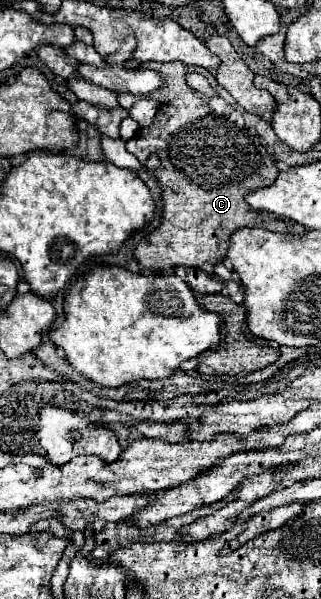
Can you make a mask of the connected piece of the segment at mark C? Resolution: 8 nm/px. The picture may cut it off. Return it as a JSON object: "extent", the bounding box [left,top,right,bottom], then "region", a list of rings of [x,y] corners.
{"extent":[127,61,305,271],"region":[[[179,61],[173,63],[141,63],[141,69],[153,69],[161,73],[165,79],[165,87],[161,91],[150,95],[152,99],[161,101],[161,107],[153,119],[153,125],[139,129],[129,141],[127,141],[127,151],[133,153],[143,165],[147,163],[149,155],[159,155],[159,167],[153,171],[157,177],[157,183],[161,187],[161,197],[163,197],[163,221],[159,227],[143,239],[137,249],[135,249],[135,259],[141,267],[151,269],[151,271],[165,271],[173,269],[177,265],[185,267],[201,267],[203,263],[221,263],[227,253],[227,241],[229,235],[241,227],[263,227],[275,233],[305,233],[303,225],[297,225],[297,231],[293,231],[295,223],[279,219],[275,215],[261,215],[259,211],[253,211],[245,203],[245,195],[249,191],[255,191],[259,187],[271,185],[279,171],[275,167],[275,159],[267,153],[267,149],[255,141],[255,137],[249,137],[245,127],[237,127],[233,121],[227,117],[215,115],[209,105],[203,103],[201,95],[207,97],[217,97],[217,91],[211,87],[211,83],[199,75],[199,73],[187,73],[185,77],[185,65]]]}

